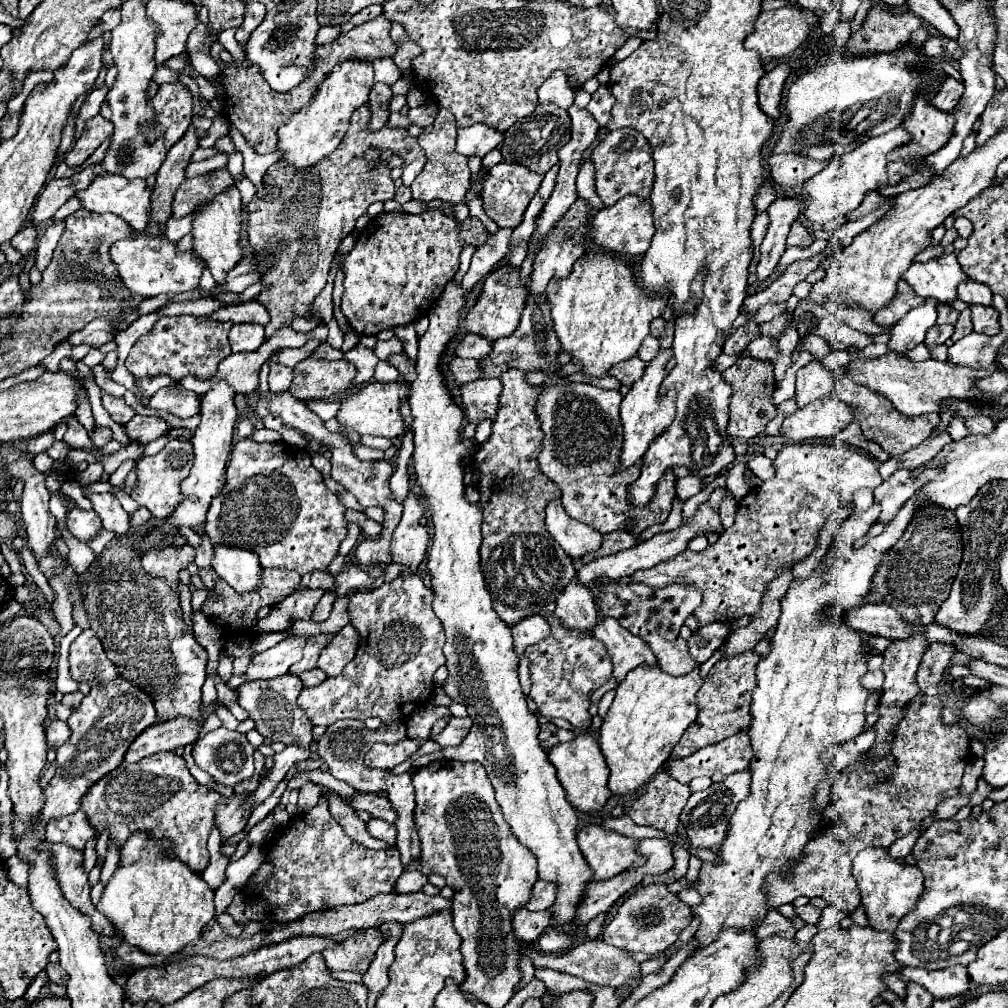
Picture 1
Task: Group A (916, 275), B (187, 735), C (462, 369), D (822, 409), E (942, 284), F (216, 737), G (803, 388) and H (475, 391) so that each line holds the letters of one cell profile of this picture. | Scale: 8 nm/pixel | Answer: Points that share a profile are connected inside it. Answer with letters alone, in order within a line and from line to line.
A E
B
C
D
F
G
H

